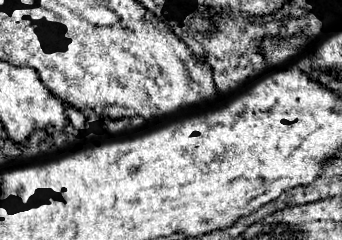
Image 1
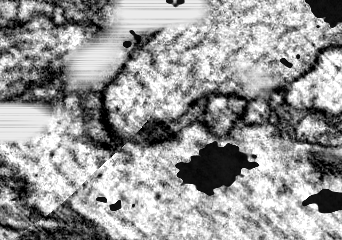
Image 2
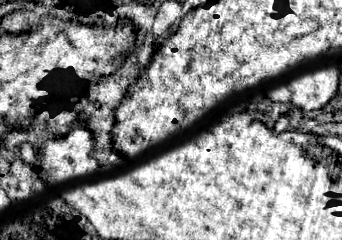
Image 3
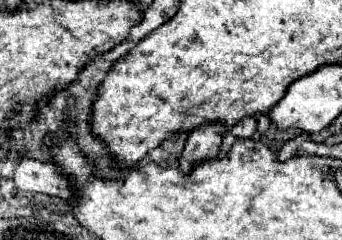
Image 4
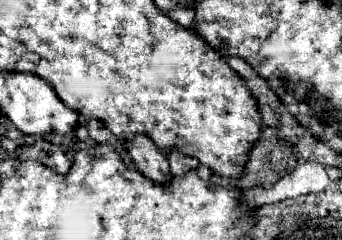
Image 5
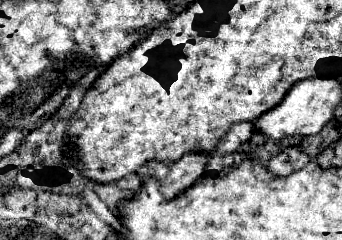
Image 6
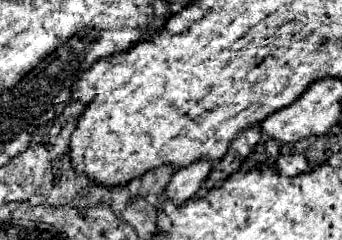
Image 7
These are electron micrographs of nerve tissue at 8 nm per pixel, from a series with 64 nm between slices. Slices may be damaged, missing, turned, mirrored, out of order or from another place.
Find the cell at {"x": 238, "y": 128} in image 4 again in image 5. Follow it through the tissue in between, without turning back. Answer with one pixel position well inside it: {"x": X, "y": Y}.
{"x": 96, "y": 131}

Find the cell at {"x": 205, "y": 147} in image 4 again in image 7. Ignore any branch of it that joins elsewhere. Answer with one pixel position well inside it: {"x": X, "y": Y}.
{"x": 188, "y": 180}

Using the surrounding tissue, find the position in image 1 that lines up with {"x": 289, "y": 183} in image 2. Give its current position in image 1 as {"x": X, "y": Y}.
{"x": 52, "y": 173}

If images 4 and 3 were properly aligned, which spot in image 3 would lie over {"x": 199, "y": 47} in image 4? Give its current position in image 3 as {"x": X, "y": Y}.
{"x": 209, "y": 65}

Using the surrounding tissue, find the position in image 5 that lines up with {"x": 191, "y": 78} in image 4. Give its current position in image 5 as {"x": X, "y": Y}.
{"x": 150, "y": 78}

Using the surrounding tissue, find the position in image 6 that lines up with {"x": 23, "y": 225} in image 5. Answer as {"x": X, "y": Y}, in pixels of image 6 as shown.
{"x": 318, "y": 225}

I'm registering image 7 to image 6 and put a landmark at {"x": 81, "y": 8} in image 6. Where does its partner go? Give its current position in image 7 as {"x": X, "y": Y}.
{"x": 68, "y": 10}

